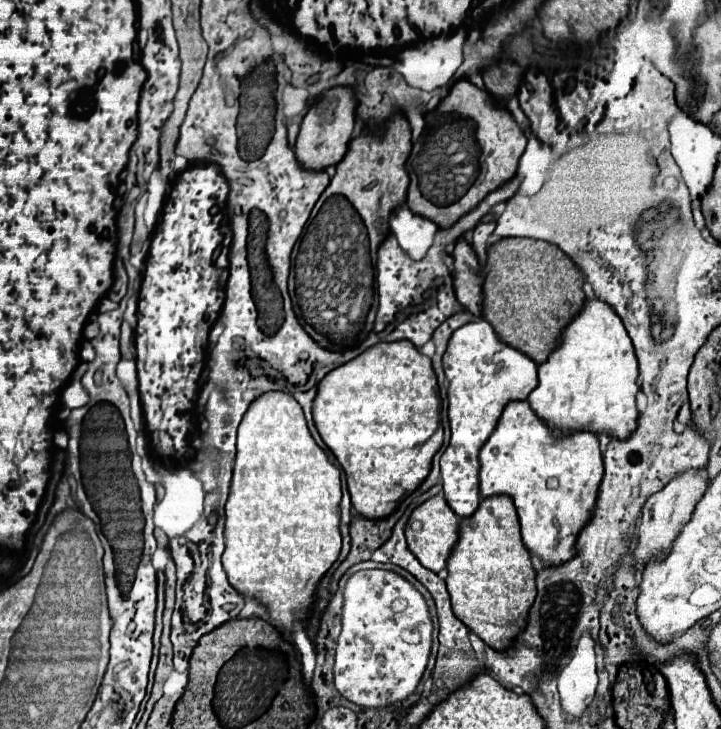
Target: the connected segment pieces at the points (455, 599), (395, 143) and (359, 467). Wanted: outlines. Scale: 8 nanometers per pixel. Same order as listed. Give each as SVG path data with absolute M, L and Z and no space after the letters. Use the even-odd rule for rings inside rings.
M499 496L499 498L481 500L479 510L469 520L463 520L461 532L459 532L459 542L455 544L455 548L453 548L453 552L447 560L447 570L449 570L447 590L451 594L453 614L471 632L475 632L489 648L493 648L497 652L503 652L515 642L515 638L519 636L519 632L527 624L529 608L531 608L531 604L537 596L535 570L533 570L533 564L531 564L531 556L525 550L525 544L521 540L519 518L517 518L517 512L515 512L515 506L513 506L511 498ZM469 520L477 522L477 526L475 528L467 526Z
M395 116L389 120L385 134L371 134L363 130L351 144L349 152L337 164L337 174L331 178L331 184L323 192L323 198L341 194L345 196L353 208L359 212L359 216L365 222L369 242L371 242L371 256L377 258L379 246L389 236L389 216L395 208L403 206L407 200L407 188L409 188L409 174L405 170L405 162L411 152L411 130L409 122L403 116Z
M401 340L401 342L393 342L393 344L387 344L387 342L381 342L373 348L369 348L367 352L363 352L361 356L357 356L355 360L335 368L333 372L329 372L323 380L317 384L317 400L313 402L313 420L323 442L327 444L327 448L333 452L333 456L337 458L337 462L341 464L341 468L345 470L345 476L347 476L347 488L349 488L349 494L351 494L351 504L355 508L355 512L363 518L369 518L369 520L379 520L379 518L387 518L391 516L399 502L405 498L405 494L411 494L413 490L419 488L419 484L427 478L429 470L431 470L431 460L435 456L435 452L441 448L443 444L443 438L441 438L441 432L439 430L439 386L437 386L437 376L431 368L431 360L427 356L423 356L419 350L413 348L413 344Z

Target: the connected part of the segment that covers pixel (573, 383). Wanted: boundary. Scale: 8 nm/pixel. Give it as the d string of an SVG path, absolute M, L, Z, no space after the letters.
M589 296L583 310L565 328L559 348L551 352L545 364L539 366L539 384L529 394L527 402L531 410L541 420L545 420L549 428L553 428L557 436L565 436L573 432L593 432L597 436L607 434L609 438L615 436L617 440L627 440L637 430L637 418L639 418L639 410L635 406L635 396L639 392L637 376L639 376L639 368L637 368L635 350L629 334L623 328L621 318L613 310L609 310L605 302Z

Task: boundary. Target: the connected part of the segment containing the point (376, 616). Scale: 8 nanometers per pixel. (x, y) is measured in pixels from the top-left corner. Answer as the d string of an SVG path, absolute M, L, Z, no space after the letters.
M361 570L345 586L343 630L335 650L335 688L353 704L383 708L417 688L431 652L431 618L423 596L391 570Z

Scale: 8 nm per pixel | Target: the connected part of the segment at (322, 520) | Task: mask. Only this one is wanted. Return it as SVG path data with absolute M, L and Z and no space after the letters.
M267 392L257 398L243 416L237 432L237 458L231 494L225 506L225 552L223 568L229 584L241 594L255 598L267 608L271 624L293 640L293 622L311 618L319 580L327 574L341 552L339 502L341 472L309 434L301 406L287 392Z

